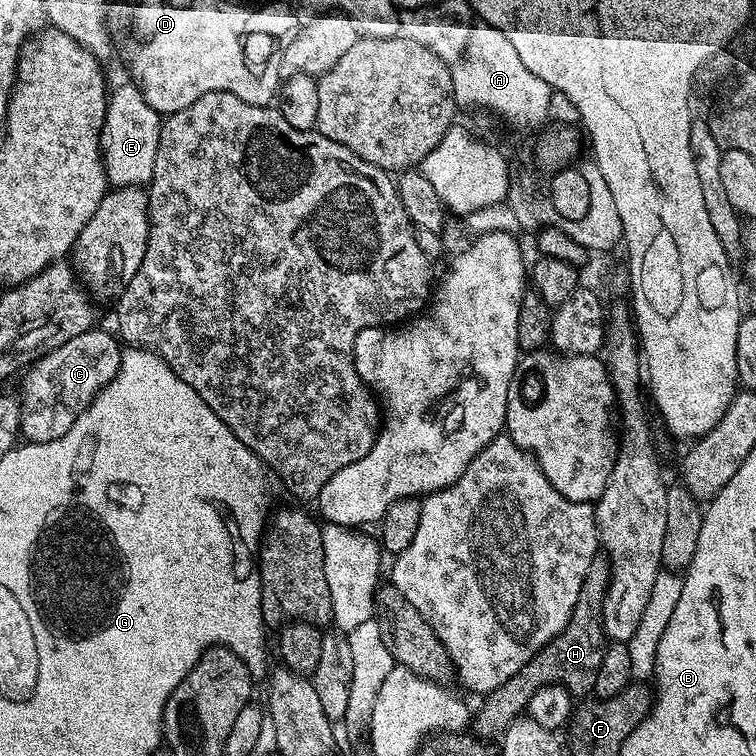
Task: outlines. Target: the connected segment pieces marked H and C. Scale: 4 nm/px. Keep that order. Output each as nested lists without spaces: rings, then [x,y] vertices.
[[[598,554],[594,562],[590,562],[586,578],[582,578],[582,590],[578,590],[578,602],[574,602],[570,622],[566,622],[564,629],[525,667],[514,674],[513,678],[507,679],[502,686],[496,687],[483,697],[482,706],[475,711],[472,718],[472,730],[479,739],[496,740],[503,737],[506,729],[527,709],[529,699],[544,684],[560,684],[576,698],[592,692],[594,682],[598,682],[598,670],[602,666],[606,647],[602,606],[610,586],[611,573],[612,563],[607,556]]]
[[[94,327],[86,334],[78,334],[78,338],[70,338],[70,342],[62,342],[62,346],[45,352],[23,373],[24,389],[18,392],[20,436],[27,443],[41,444],[54,442],[54,438],[62,438],[62,434],[66,434],[66,430],[74,426],[78,414],[82,414],[82,410],[86,410],[86,406],[90,406],[92,399],[112,381],[114,374],[118,374],[122,351],[121,341],[111,331],[110,333],[100,331],[99,327]]]

